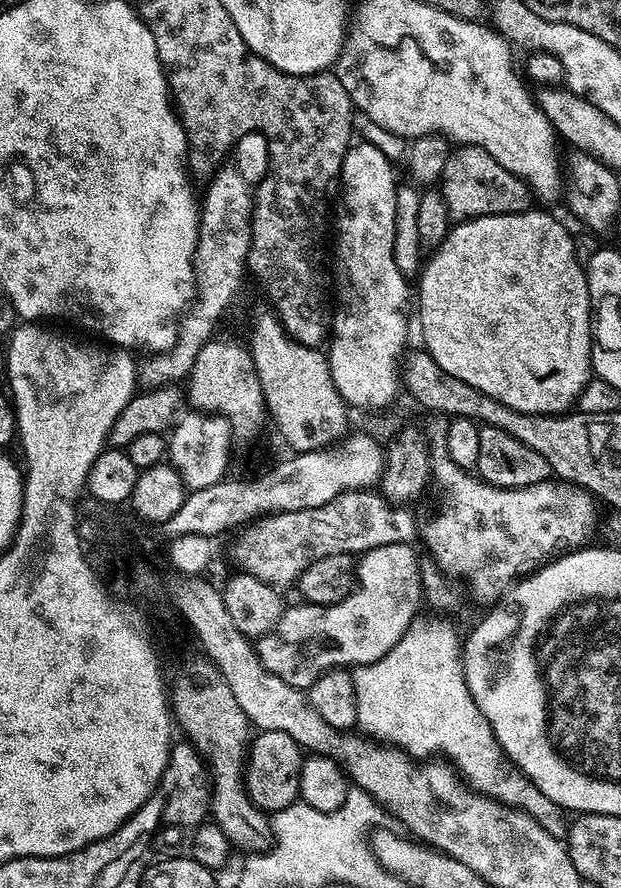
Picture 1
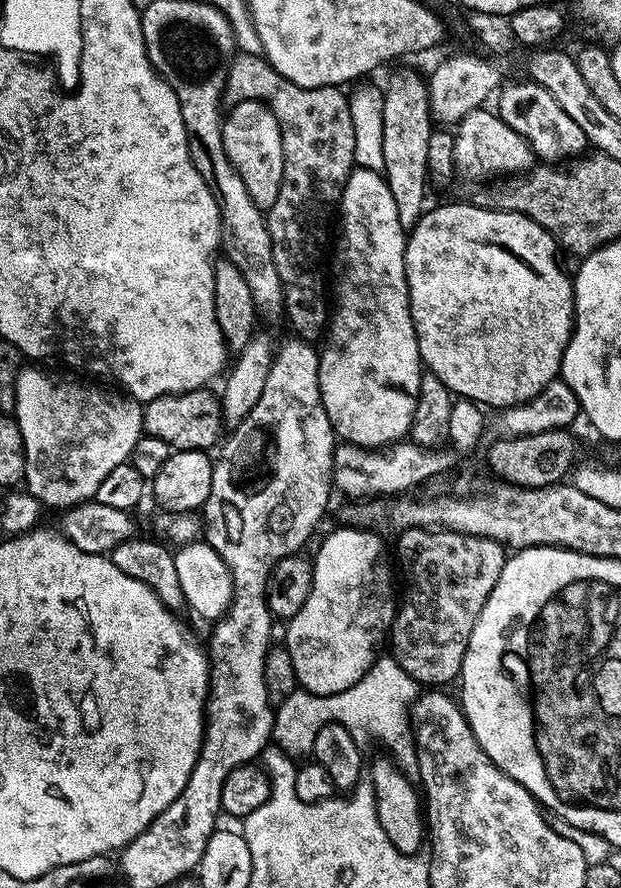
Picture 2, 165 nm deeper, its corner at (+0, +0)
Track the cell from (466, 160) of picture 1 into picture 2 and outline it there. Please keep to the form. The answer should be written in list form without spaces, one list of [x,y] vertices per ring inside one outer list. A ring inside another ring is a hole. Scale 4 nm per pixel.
[[[487,107],[475,108],[455,125],[454,135],[454,162],[456,171],[462,177],[469,176],[472,180],[484,180],[480,182],[492,182],[495,176],[512,178],[517,174],[523,174],[537,163],[536,155],[518,130],[510,130],[506,122],[495,111]]]

